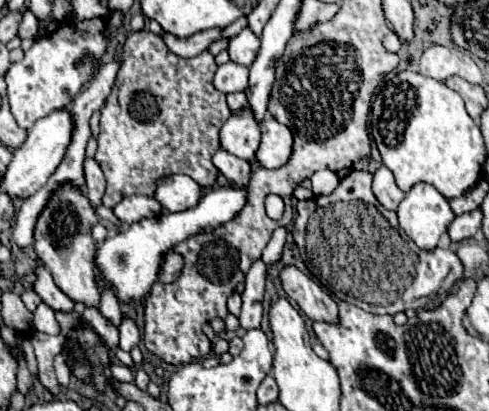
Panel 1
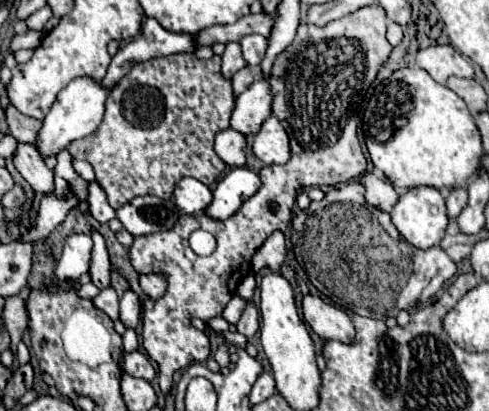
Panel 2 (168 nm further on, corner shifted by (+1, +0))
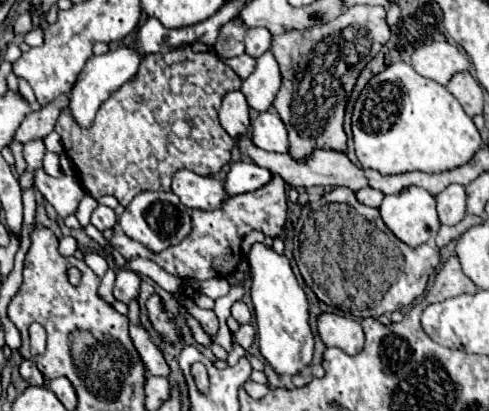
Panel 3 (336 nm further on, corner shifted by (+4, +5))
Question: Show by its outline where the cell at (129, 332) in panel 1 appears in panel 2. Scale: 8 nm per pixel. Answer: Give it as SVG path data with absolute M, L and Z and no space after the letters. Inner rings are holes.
M125 291L121 297L121 321L127 329L135 329L141 315L141 301L133 291Z

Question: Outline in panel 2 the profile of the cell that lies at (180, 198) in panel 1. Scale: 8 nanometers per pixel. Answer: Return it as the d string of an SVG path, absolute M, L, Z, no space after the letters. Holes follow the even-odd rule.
M183 177L181 181L177 181L173 191L173 201L177 209L189 215L201 213L211 203L211 199L213 199L211 189L197 181L195 177Z

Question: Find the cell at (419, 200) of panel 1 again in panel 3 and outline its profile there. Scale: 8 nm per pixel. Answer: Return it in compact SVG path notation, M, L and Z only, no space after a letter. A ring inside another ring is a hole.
M418 186L384 196L384 202L378 210L384 224L408 246L420 246L428 242L440 228L436 198Z

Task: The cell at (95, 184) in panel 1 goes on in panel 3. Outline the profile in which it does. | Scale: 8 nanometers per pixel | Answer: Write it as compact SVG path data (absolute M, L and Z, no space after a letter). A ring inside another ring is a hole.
M100 204L100 206L92 212L92 224L94 224L100 232L104 232L104 230L108 230L108 228L114 228L114 226L116 226L116 214L114 214L114 210Z

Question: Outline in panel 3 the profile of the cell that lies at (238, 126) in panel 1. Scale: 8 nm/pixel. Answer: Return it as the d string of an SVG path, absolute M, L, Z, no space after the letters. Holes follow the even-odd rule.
M268 50L256 60L256 70L242 82L242 94L248 100L248 106L256 112L264 112L270 108L272 100L280 90L280 68L274 60L274 54Z

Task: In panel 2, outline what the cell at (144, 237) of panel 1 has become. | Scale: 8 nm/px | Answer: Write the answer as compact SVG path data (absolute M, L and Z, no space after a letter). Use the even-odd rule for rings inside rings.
M235 167L217 183L217 187L213 189L213 201L203 213L207 213L209 219L225 221L233 213L237 213L237 209L249 197L253 197L253 193L257 193L259 185L261 179L255 171L247 167Z

